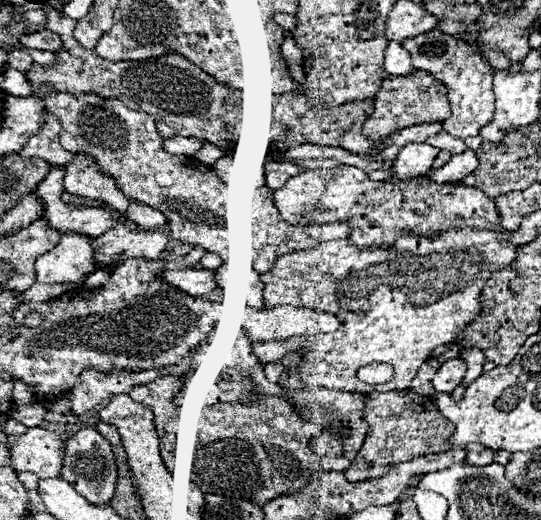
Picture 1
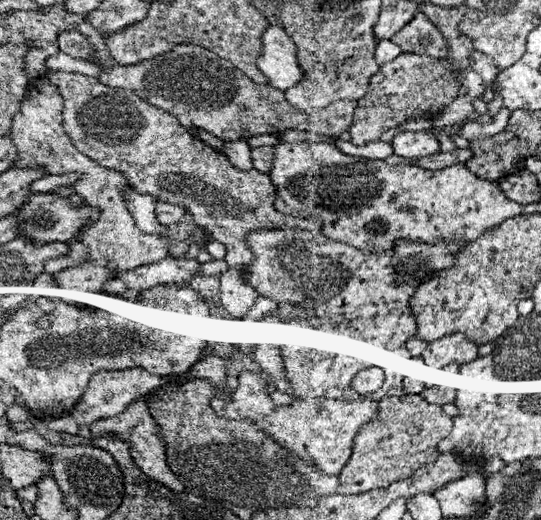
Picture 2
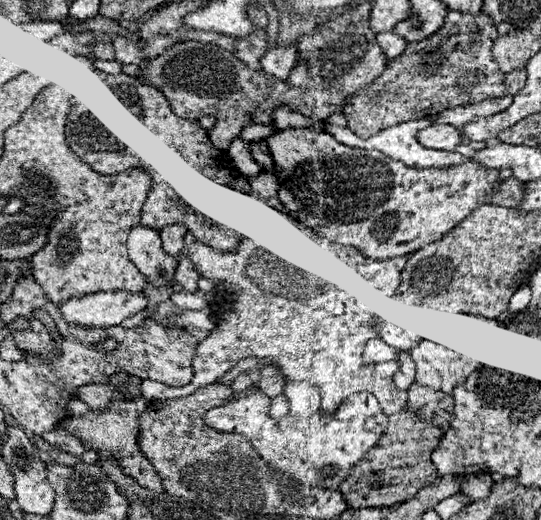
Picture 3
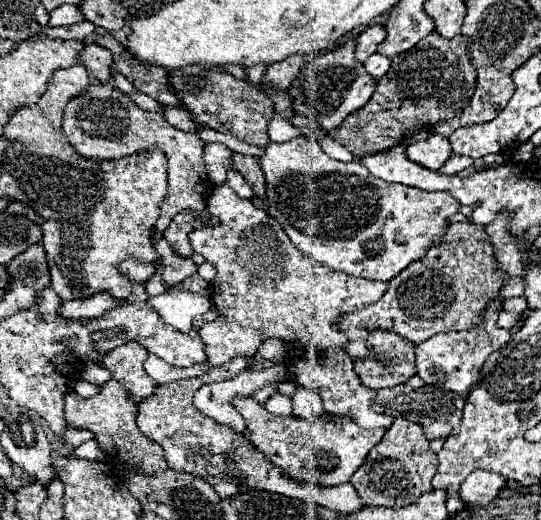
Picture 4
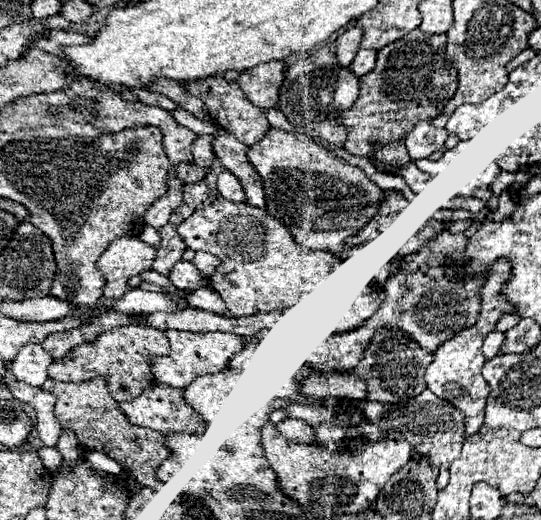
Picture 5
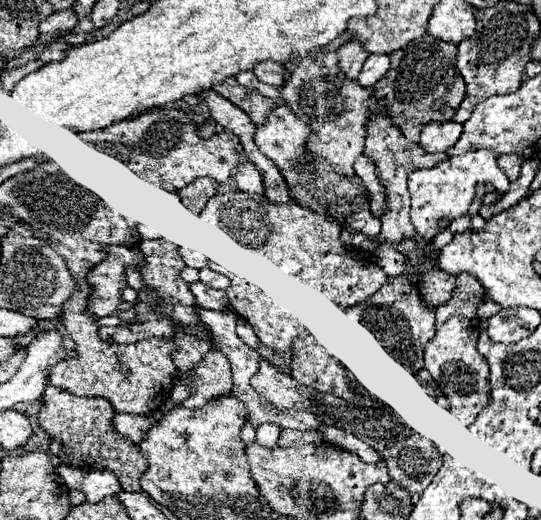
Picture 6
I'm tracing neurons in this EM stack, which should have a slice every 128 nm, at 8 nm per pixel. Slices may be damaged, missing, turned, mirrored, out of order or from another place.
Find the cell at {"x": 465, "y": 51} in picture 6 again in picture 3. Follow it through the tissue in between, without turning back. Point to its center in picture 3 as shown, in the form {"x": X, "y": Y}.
{"x": 528, "y": 8}

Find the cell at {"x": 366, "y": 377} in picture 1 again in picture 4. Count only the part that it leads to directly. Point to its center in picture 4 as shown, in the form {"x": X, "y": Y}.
{"x": 358, "y": 349}

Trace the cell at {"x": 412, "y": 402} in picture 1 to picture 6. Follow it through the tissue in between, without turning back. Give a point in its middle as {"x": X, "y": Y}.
{"x": 387, "y": 506}

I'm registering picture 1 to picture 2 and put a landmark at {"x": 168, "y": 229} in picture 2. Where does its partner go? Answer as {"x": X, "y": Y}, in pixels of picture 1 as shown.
{"x": 158, "y": 242}

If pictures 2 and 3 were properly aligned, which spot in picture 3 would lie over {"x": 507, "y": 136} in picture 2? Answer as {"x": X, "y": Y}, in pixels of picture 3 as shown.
{"x": 520, "y": 130}

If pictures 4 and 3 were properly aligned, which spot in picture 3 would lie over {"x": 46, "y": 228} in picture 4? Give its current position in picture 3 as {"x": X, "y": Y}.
{"x": 36, "y": 232}

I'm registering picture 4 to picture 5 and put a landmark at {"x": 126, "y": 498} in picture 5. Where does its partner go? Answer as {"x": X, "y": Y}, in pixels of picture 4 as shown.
{"x": 134, "y": 506}

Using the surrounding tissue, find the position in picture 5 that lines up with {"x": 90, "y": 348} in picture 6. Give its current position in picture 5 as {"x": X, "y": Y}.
{"x": 84, "y": 336}

